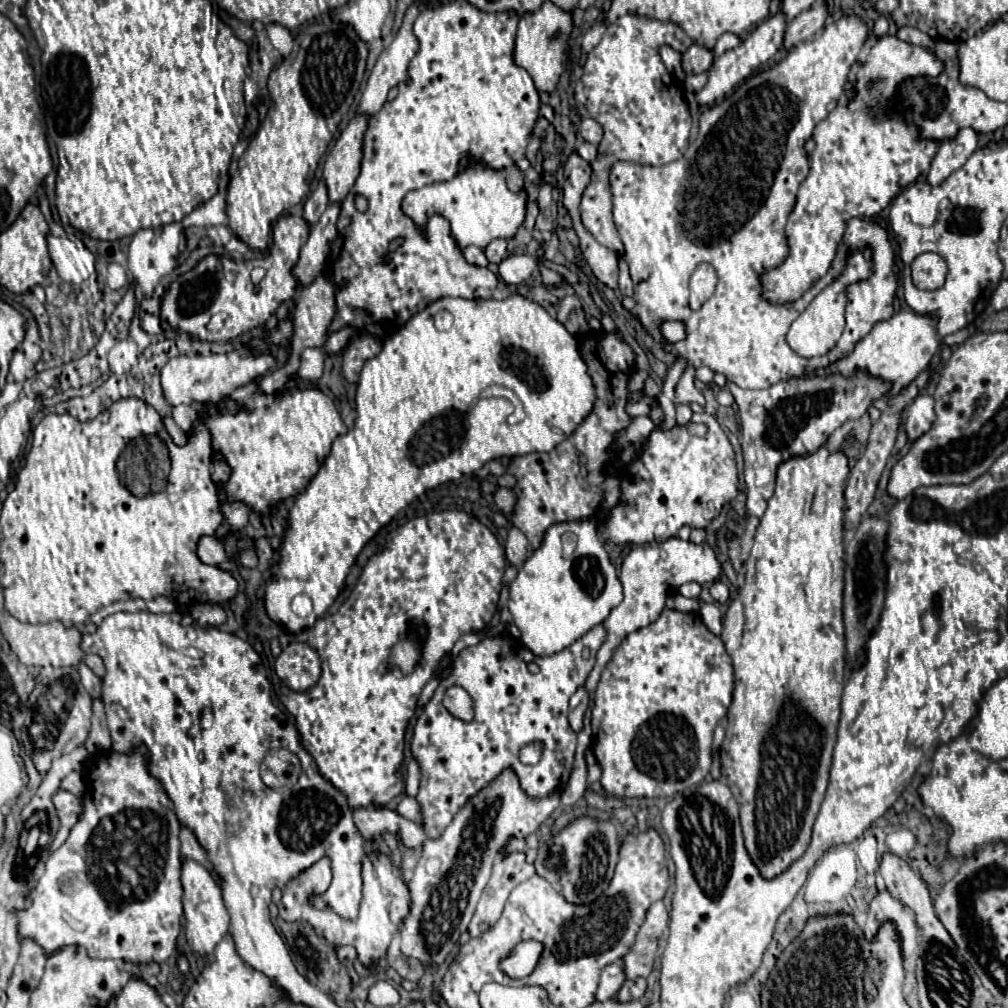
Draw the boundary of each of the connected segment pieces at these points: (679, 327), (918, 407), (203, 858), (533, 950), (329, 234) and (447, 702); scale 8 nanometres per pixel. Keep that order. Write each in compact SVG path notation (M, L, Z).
M665 321L663 323L663 335L669 341L681 341L687 337L687 331L685 331L685 325L681 321Z
M927 393L917 395L913 399L913 403L909 405L909 415L907 415L907 423L905 423L907 437L911 441L915 441L921 433L929 431L931 421L933 421L933 397Z
M181 825L181 835L179 835L179 839L181 839L183 857L191 857L191 859L199 861L203 867L207 867L209 871L213 871L213 865L211 865L211 861L207 859L207 851L201 847L201 843L197 841L195 833L193 833L189 827Z
M533 939L521 941L521 943L515 945L511 955L501 961L501 969L509 975L523 977L525 973L531 973L537 967L537 963L541 959L541 953L543 953L541 941L533 941Z
M331 203L321 215L319 223L311 229L307 243L301 247L299 261L293 267L293 275L299 281L299 289L311 285L321 275L325 259L329 255L329 241L337 237L335 221L339 217L339 209L339 203Z
M449 687L443 697L443 705L449 709L449 713L453 713L455 717L459 717L463 721L473 719L471 697L461 687Z

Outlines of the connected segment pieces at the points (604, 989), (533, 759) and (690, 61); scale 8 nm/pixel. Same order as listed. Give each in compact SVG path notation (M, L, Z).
M621 963L607 965L601 973L601 981L599 981L599 989L597 989L597 1001L607 1001L607 999L615 997L617 991L621 989L623 981L625 981L623 965Z
M529 743L521 749L521 761L525 765L535 765L541 759L543 753L543 743Z
M691 45L685 53L683 53L683 71L687 75L695 75L695 73L703 73L711 67L713 63L713 53L705 47L699 45Z

